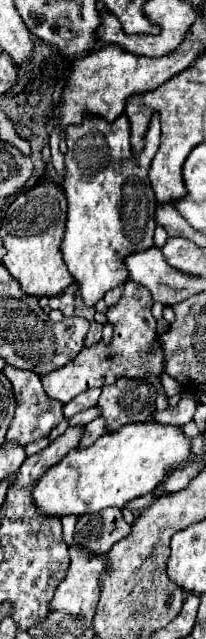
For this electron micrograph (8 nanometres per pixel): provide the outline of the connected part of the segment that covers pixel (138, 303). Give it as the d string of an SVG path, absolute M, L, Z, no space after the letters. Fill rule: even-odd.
M129 280L123 288L121 300L115 306L111 306L107 312L107 320L113 326L111 344L105 346L103 342L99 342L91 348L83 348L83 352L79 352L63 368L41 376L47 396L67 404L77 394L81 394L89 388L111 385L117 378L123 378L123 376L125 378L145 378L163 392L163 386L159 384L159 376L163 372L165 360L163 360L161 342L155 334L155 318L151 314L151 306L153 306L153 298L151 298L149 290L145 286Z

